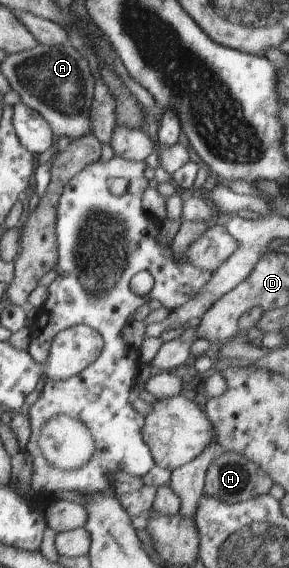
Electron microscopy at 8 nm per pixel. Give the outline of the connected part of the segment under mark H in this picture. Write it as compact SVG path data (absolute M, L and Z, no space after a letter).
M223 452L209 462L203 496L234 504L269 493L272 480L256 463L237 452Z

